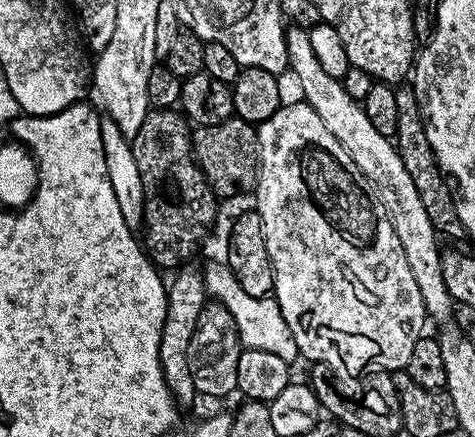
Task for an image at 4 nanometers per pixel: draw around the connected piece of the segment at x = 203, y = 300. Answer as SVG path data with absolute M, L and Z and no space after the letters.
M185 265L176 272L173 281L168 284L166 295L167 313L164 315L163 332L160 333L159 359L163 369L164 380L172 392L178 406L185 407L197 399L194 378L191 377L190 362L187 361L187 349L190 348L191 337L198 325L198 319L207 306L209 289L205 285L205 276L193 265Z

